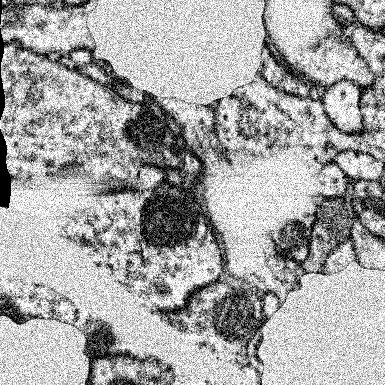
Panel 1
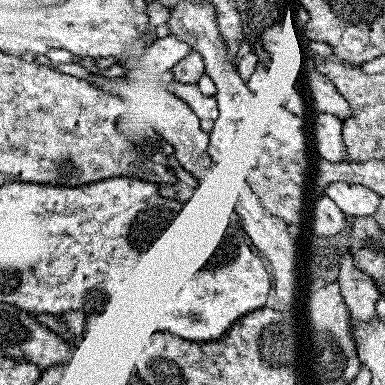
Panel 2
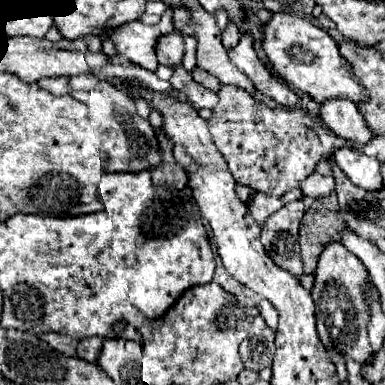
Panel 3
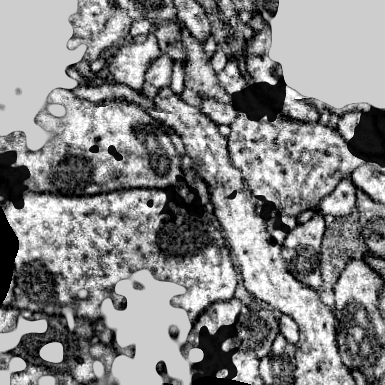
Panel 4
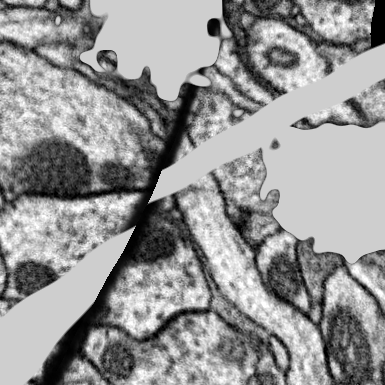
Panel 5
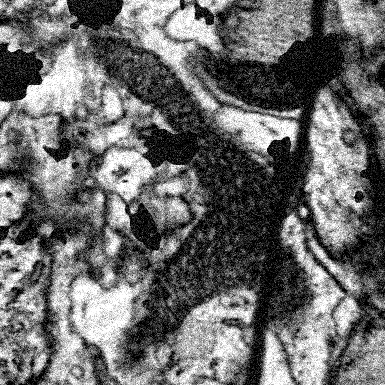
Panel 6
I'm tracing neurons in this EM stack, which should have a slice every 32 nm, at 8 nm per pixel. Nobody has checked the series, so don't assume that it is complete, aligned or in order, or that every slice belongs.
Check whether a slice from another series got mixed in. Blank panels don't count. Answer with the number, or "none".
6

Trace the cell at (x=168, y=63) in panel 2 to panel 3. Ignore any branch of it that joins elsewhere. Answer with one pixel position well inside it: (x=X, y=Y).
(x=137, y=42)

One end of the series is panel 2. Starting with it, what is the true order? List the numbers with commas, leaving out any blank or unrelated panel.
2, 1, 4, 3, 5

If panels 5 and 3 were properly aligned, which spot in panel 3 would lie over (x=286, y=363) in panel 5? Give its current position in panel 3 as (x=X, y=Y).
(x=276, y=326)

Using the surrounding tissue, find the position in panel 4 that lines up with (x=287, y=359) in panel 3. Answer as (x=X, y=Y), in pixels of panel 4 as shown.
(x=308, y=375)

